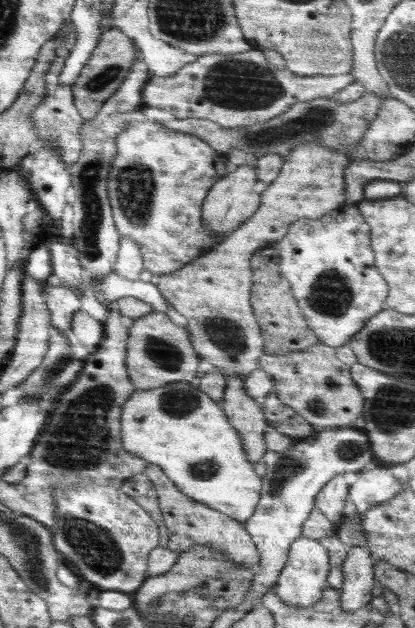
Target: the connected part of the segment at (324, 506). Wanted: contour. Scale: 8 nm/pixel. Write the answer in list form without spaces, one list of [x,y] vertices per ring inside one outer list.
[[[336,475],[330,479],[322,491],[315,497],[315,508],[326,515],[326,519],[336,528],[341,525],[344,517],[344,501],[349,492],[349,485],[343,475]]]

